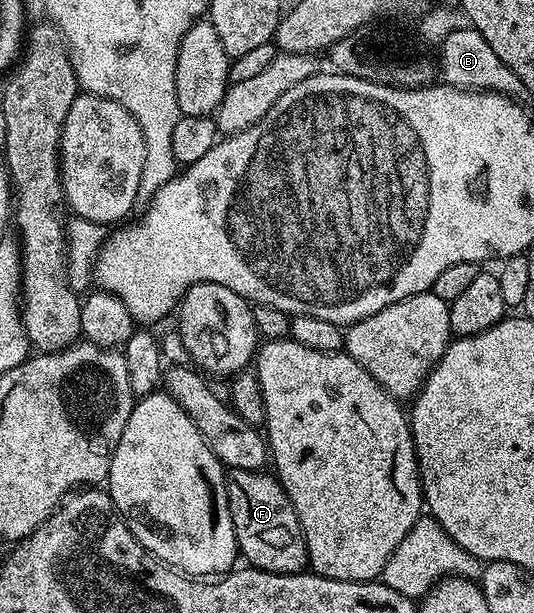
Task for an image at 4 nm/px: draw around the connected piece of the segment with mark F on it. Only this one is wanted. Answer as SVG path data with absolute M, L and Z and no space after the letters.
M232 469L225 476L227 501L240 558L245 559L248 566L257 567L261 571L280 575L304 572L309 554L305 548L303 529L299 525L295 505L291 505L276 474L265 474L264 470Z

